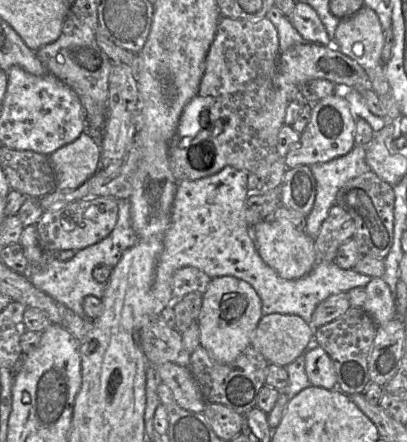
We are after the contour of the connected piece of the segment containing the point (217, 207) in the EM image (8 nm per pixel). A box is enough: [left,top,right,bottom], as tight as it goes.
[154,166,371,323]

